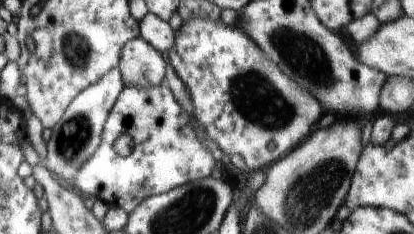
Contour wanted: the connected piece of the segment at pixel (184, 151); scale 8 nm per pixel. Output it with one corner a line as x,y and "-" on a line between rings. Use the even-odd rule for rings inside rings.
168,83
156,89
126,87
104,129
104,143
82,167
74,185
92,199
100,199
108,207
118,205
132,215
154,195
166,195
186,183
208,179
218,167
218,157
202,143
192,115
178,103
-
122,135
130,135
134,141
134,149
128,157
114,153
114,141

